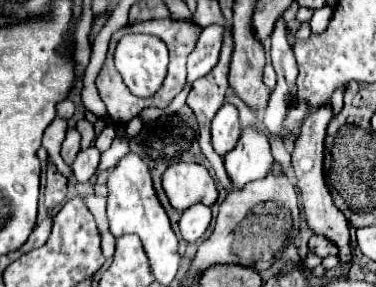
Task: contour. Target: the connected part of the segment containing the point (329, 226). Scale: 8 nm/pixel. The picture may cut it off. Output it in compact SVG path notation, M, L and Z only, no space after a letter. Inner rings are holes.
M323 104L323 108L317 108L315 112L311 112L303 124L301 130L295 138L293 144L293 152L291 152L291 164L297 176L297 190L299 190L299 198L301 198L301 206L303 206L303 214L305 220L309 224L309 228L313 230L313 234L321 234L327 236L337 248L339 248L339 262L347 264L351 262L351 236L349 236L349 222L343 216L343 212L339 208L335 208L335 204L331 202L331 194L325 182L325 172L323 172L323 140L325 140L325 130L329 120L333 118L333 106L331 104Z

